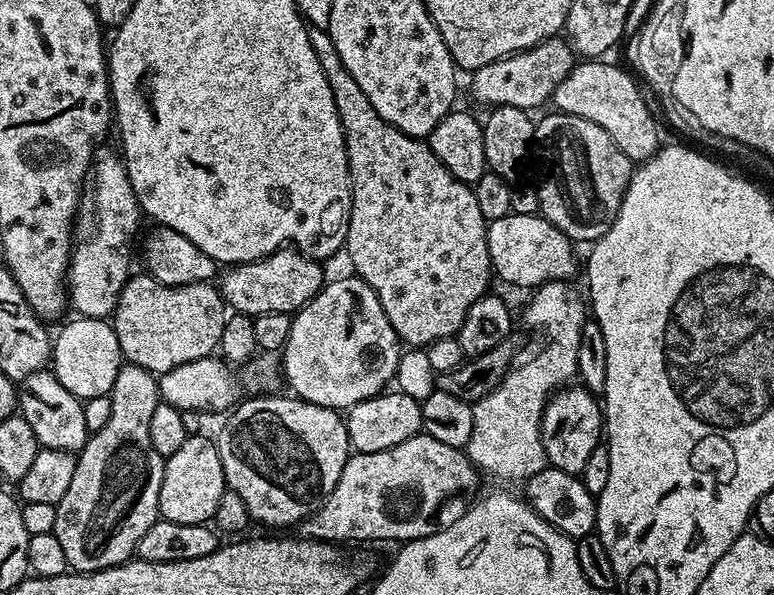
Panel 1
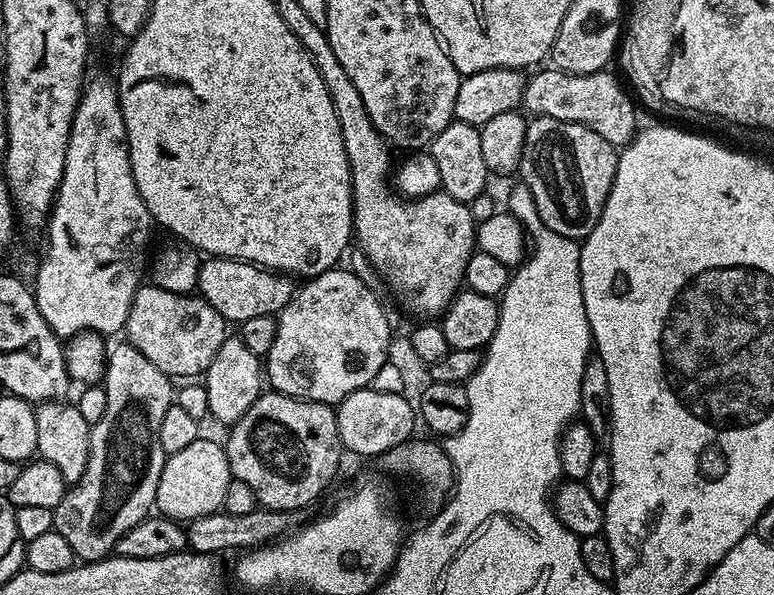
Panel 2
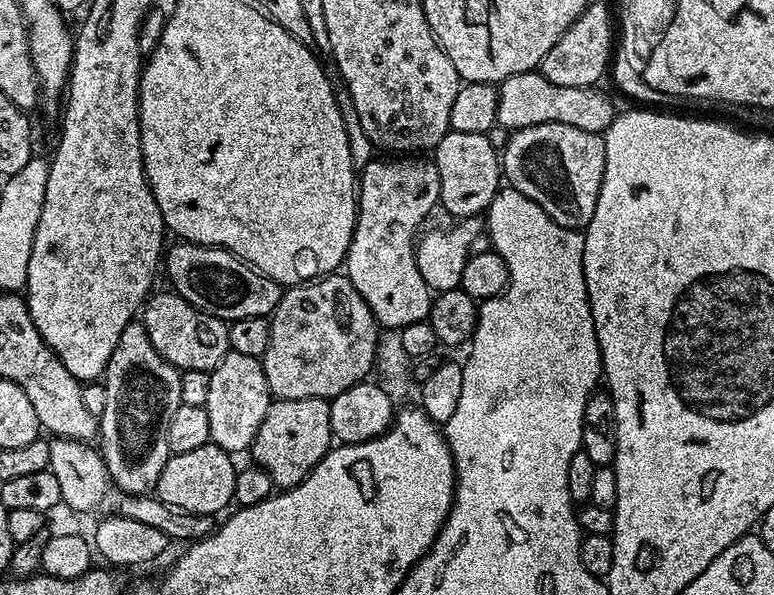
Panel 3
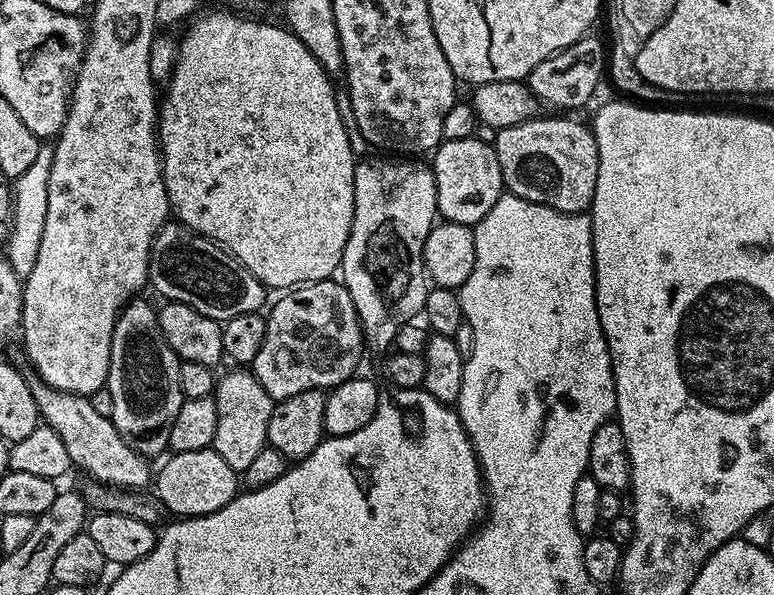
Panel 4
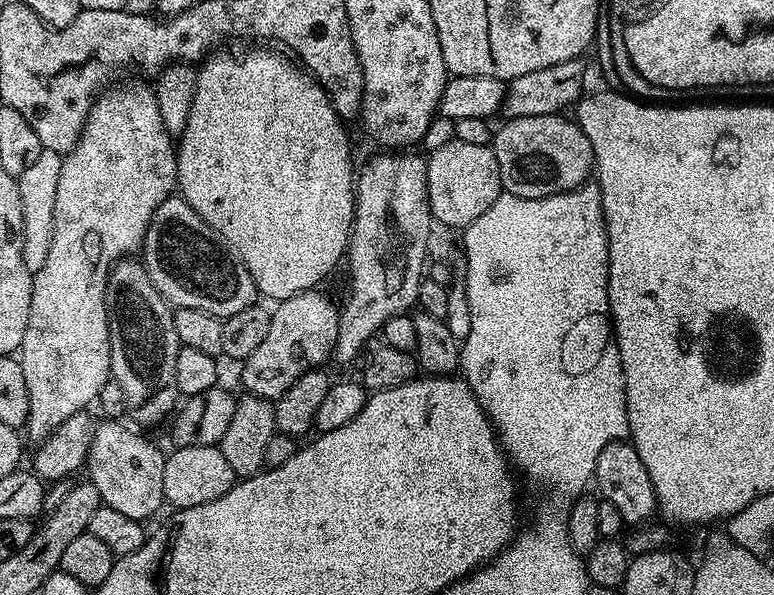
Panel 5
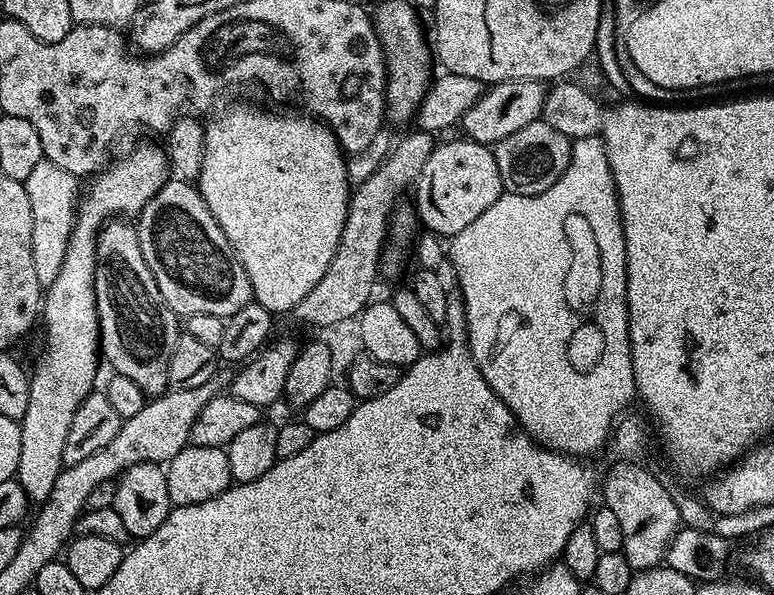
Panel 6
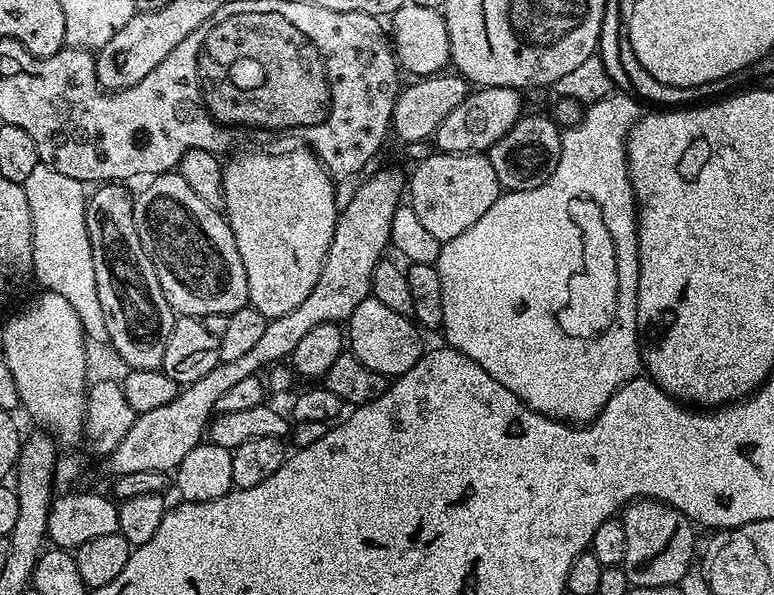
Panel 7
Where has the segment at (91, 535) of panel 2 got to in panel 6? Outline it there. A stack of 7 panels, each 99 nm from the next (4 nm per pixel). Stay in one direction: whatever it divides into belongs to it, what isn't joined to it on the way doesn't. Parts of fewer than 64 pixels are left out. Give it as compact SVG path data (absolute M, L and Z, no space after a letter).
M113 218L96 239L96 309L100 315L100 350L117 376L134 378L145 397L169 391L168 367L176 340L182 335L178 317L162 298L138 242L135 223Z

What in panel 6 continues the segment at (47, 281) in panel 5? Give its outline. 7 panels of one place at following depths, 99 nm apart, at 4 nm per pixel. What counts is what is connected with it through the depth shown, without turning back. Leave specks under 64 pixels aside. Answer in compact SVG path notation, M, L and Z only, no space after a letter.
M140 144L133 152L128 152L124 157L113 159L111 163L95 173L92 185L88 188L88 193L81 195L78 200L78 211L76 213L76 224L72 227L70 234L70 242L66 246L66 258L62 262L62 270L58 270L58 278L54 278L54 282L47 285L46 291L42 296L42 324L44 320L44 353L40 356L40 361L36 364L36 369L31 369L28 385L30 386L30 406L26 406L26 414L23 420L19 421L20 433L22 434L22 454L18 454L18 470L14 477L20 483L22 490L28 495L29 501L33 505L39 506L46 502L46 498L50 498L50 489L54 486L55 480L58 479L58 474L61 468L65 467L64 459L62 458L62 450L66 450L66 434L70 434L70 422L74 422L74 414L78 410L78 406L82 401L94 391L92 384L96 380L96 367L102 364L102 353L100 350L100 315L96 309L96 239L100 237L100 229L113 218L132 218L135 217L146 206L146 202L150 202L150 198L154 198L154 194L158 194L158 190L162 190L162 186L170 179L170 165L168 163L168 153L163 147L160 148L156 144Z

